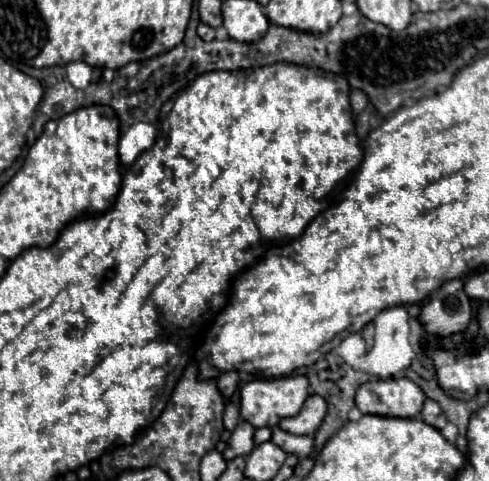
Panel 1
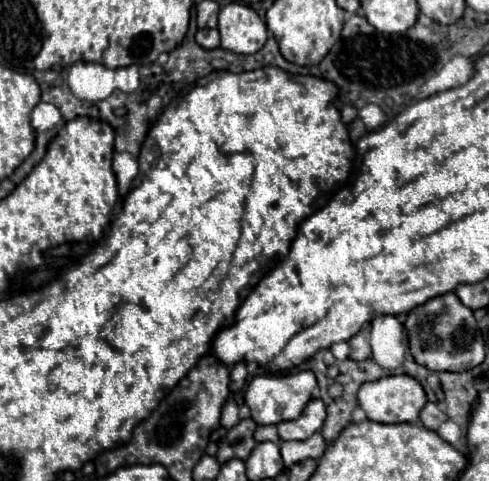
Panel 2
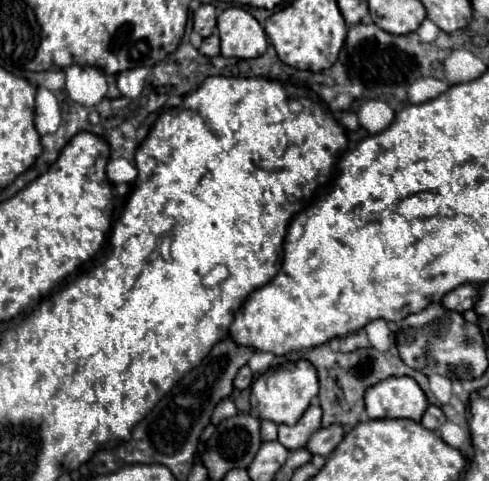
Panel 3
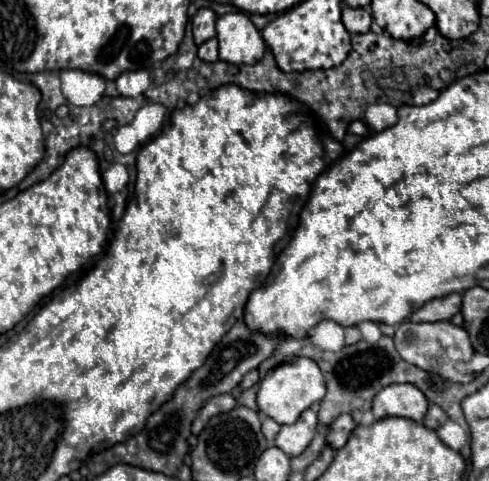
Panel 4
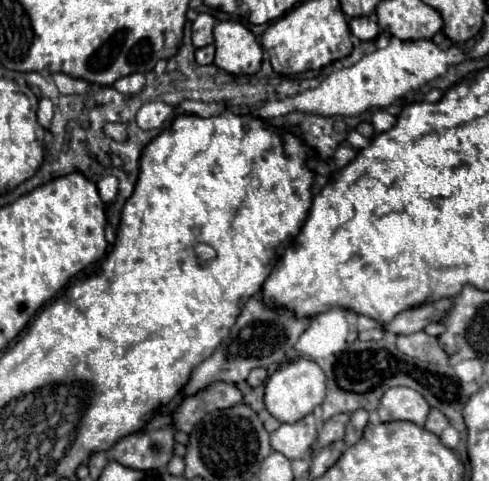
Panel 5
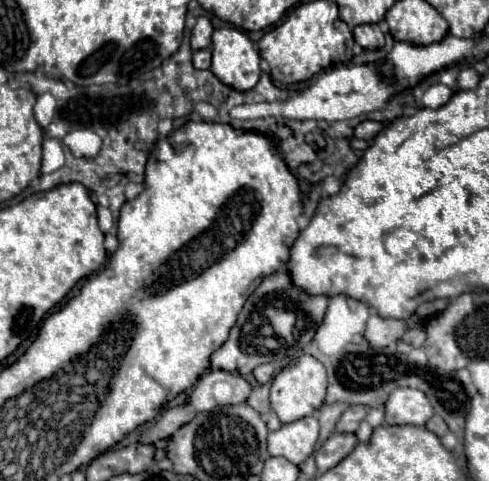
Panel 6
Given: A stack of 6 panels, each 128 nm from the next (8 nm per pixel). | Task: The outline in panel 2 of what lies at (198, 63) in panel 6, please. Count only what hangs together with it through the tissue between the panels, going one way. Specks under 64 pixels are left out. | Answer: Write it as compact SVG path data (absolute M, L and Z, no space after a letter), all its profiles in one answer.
M204 28L196 32L196 42L202 48L216 48L220 44L220 34L216 28Z

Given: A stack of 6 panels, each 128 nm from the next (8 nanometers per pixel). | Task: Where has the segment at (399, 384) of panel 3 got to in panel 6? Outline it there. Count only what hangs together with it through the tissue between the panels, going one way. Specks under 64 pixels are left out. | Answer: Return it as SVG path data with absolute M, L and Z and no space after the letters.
M396 388L386 400L386 424L414 424L424 426L434 414L424 392L414 388Z

